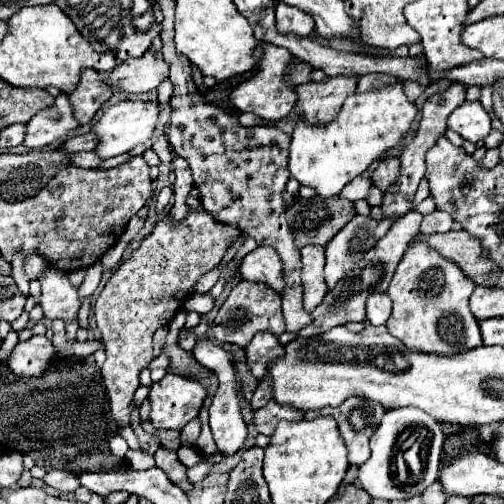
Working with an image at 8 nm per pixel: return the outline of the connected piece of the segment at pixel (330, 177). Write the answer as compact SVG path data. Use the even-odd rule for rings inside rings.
M402 81L366 91L364 95L350 95L330 123L312 127L306 121L300 121L294 127L288 171L300 185L316 189L322 197L334 197L348 181L362 175L372 161L402 139L416 113L416 103L408 101L404 95Z

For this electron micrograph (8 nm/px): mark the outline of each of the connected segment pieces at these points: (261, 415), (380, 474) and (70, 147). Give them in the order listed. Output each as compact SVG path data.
M268 403L262 409L254 411L254 421L252 425L256 427L256 431L260 431L262 435L272 435L272 431L276 429L276 423L286 419L286 421L296 421L302 419L304 415L300 415L300 411L288 411L288 407L276 407L276 403Z
M400 407L384 413L384 419L370 439L372 455L360 465L358 481L364 491L374 499L410 499L420 495L428 485L438 479L440 459L442 459L444 433L440 423L428 413L416 407Z
M78 135L78 137L70 137L60 149L74 153L74 151L92 151L92 147L96 145L96 139L92 139L92 135Z

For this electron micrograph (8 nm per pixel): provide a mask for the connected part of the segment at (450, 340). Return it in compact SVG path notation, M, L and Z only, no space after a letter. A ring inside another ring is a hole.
M416 239L408 245L388 285L392 317L386 327L404 345L424 353L452 353L478 347L482 345L478 321L468 309L468 297L474 287L472 279L456 263L442 257L422 239Z

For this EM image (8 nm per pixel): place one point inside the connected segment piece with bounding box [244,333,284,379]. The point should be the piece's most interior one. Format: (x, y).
(264, 346)

